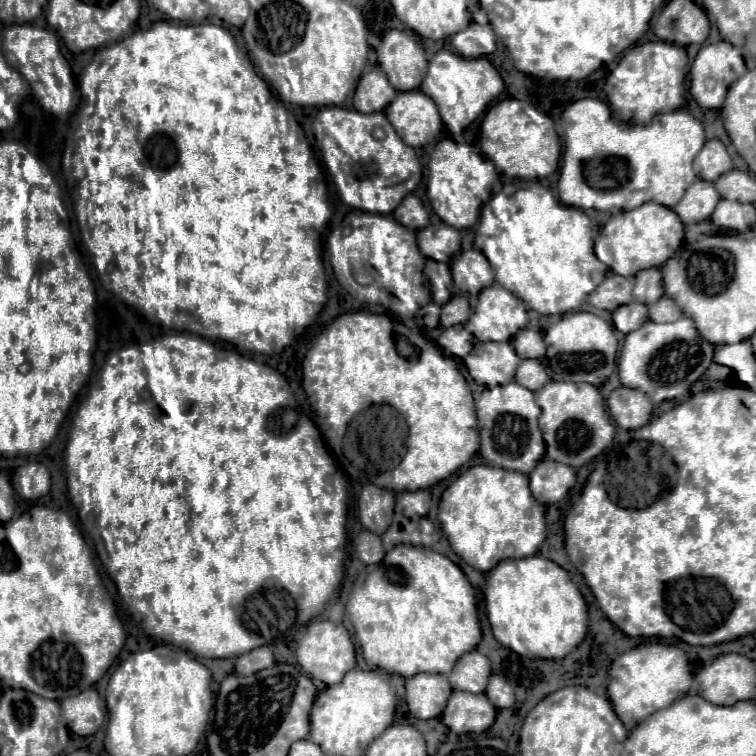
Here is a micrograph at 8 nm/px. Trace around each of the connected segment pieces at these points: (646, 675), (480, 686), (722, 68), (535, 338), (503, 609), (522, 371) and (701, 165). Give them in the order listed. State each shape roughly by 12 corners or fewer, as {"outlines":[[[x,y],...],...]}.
{"outlines":[[[642,644],[610,664],[626,728],[688,692],[684,650]],[[464,654],[448,676],[454,690],[484,692],[490,660]],[[716,42],[690,68],[690,94],[720,108],[726,90],[748,70],[742,52]],[[522,328],[512,338],[520,358],[544,358],[538,330]],[[502,560],[486,578],[496,640],[560,660],[588,608],[556,562]],[[522,360],[516,382],[532,392],[550,376],[540,360]],[[708,140],[694,158],[702,180],[714,182],[732,170],[720,140]]]}

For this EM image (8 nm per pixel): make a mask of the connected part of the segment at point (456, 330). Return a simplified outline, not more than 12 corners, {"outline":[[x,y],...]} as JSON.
{"outline":[[464,326],[440,334],[438,346],[450,356],[464,358],[474,336]]}

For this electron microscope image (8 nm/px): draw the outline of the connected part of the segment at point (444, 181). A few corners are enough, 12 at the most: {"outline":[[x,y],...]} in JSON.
{"outline":[[444,138],[430,156],[427,196],[452,228],[472,228],[497,169]]}

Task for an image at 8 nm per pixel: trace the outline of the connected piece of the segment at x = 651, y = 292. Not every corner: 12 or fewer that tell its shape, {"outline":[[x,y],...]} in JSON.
{"outline":[[648,268],[634,276],[634,300],[654,304],[664,296],[662,274]]}

